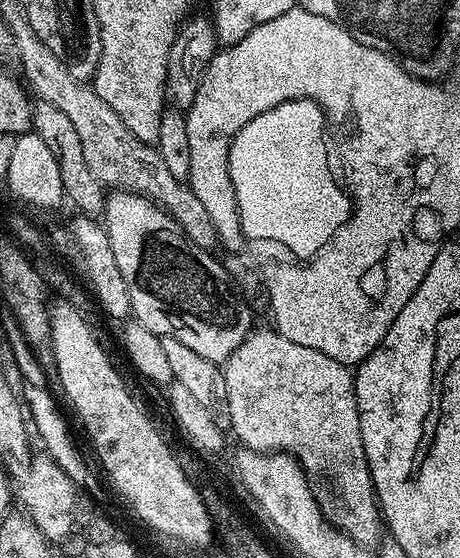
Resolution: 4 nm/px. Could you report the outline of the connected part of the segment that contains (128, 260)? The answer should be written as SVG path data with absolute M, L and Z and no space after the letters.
M109 192L102 212L102 226L108 233L110 251L114 251L118 271L122 271L122 279L126 279L126 291L130 291L131 316L159 338L173 337L178 339L178 343L186 343L186 347L190 347L190 351L198 351L202 359L217 363L227 361L253 328L254 313L242 303L233 278L228 276L221 262L216 257L212 258L209 250L194 244L169 213L138 193Z

